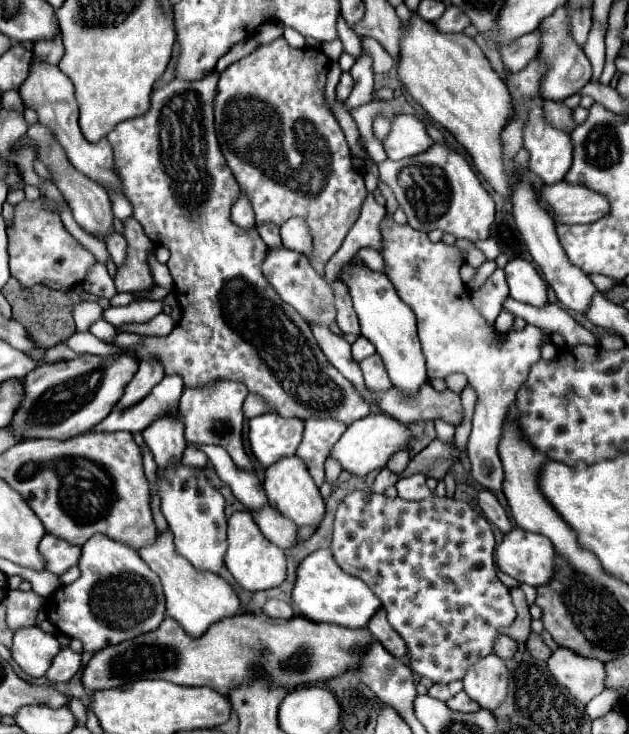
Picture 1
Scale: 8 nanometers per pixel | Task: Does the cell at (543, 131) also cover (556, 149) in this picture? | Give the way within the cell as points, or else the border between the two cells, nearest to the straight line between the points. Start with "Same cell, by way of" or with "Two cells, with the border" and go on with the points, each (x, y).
Same cell, by way of (549, 141)

